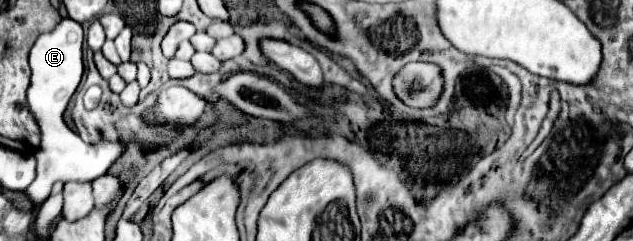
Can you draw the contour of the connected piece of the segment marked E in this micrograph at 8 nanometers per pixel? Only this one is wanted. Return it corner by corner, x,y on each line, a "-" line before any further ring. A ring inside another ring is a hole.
64,18
52,32
40,34
36,44
30,50
32,76
30,76
30,86
26,92
26,102
36,124
40,124
40,148
34,152
36,180
24,193
34,208
44,204
44,198
52,194
52,186
56,182
62,182
62,184
92,182
108,174
110,166
126,152
126,144
122,144
120,140
114,140
114,142
98,140
94,144
88,144
76,132
72,132
62,120
62,114
76,86
80,84
82,72
84,72
82,42
84,42
82,26
70,18

